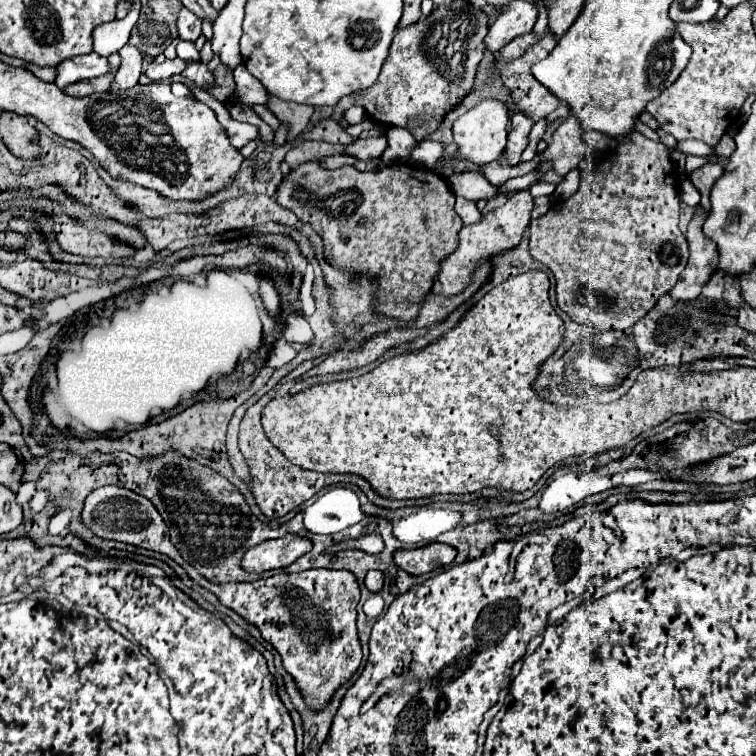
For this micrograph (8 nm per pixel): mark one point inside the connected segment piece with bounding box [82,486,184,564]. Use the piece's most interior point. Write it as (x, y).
(113, 513)

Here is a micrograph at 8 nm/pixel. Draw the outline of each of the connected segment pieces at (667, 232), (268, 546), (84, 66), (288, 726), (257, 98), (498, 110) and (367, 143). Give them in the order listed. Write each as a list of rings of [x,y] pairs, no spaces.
[[[634,132],[632,140],[624,140],[622,144],[618,144],[618,148],[602,164],[582,172],[582,182],[574,196],[570,196],[568,200],[564,200],[562,204],[554,206],[554,208],[550,208],[542,218],[532,220],[532,224],[530,224],[530,254],[534,260],[546,264],[552,270],[552,274],[556,278],[558,308],[562,312],[566,312],[570,316],[570,320],[590,326],[590,328],[596,328],[596,330],[624,330],[624,328],[634,326],[642,316],[646,316],[646,312],[658,302],[658,298],[664,296],[676,284],[676,278],[680,276],[680,272],[684,270],[684,266],[688,262],[688,242],[686,242],[686,236],[678,228],[678,212],[680,212],[678,172],[670,160],[670,150],[662,142],[652,142],[644,134]]]
[[[282,536],[278,540],[270,540],[250,548],[242,558],[242,568],[246,572],[262,574],[268,570],[280,570],[290,566],[294,560],[304,556],[312,548],[310,540],[298,536]]]
[[[96,52],[86,54],[86,56],[76,56],[72,60],[64,60],[62,64],[58,64],[56,86],[58,88],[66,88],[68,84],[74,84],[78,80],[104,76],[108,72],[110,72],[108,58],[102,58]]]
[[[282,720],[282,726],[274,732],[274,742],[280,746],[294,746],[296,738],[294,738],[292,720]]]
[[[240,64],[240,68],[236,68],[234,72],[234,81],[236,83],[235,97],[248,106],[255,104],[268,104],[268,92],[266,88],[252,76],[248,74],[248,70],[244,68],[244,64]]]
[[[484,100],[478,106],[474,106],[472,110],[468,110],[466,114],[462,114],[452,126],[454,142],[458,146],[458,158],[468,160],[468,162],[472,162],[476,166],[490,164],[490,162],[498,160],[498,156],[502,154],[504,144],[506,144],[508,120],[510,120],[508,110],[498,100]]]
[[[386,136],[378,138],[366,138],[366,140],[354,140],[344,148],[344,154],[354,156],[358,160],[370,160],[370,158],[380,158],[380,154],[386,148]]]

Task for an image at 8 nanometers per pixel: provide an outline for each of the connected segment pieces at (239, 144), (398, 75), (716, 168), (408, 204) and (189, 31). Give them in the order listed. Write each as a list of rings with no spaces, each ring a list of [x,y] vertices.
[[[174,75],[172,80],[186,85],[199,101],[205,103],[216,113],[218,122],[220,122],[222,128],[226,130],[226,134],[228,134],[228,138],[230,138],[230,144],[232,144],[236,150],[244,148],[250,140],[256,140],[256,138],[258,138],[258,130],[256,130],[252,124],[242,124],[242,122],[230,118],[225,105],[216,100],[212,94],[197,88],[192,81],[182,75]]]
[[[464,2],[440,6],[428,18],[404,30],[396,30],[376,84],[364,92],[344,96],[334,108],[334,122],[338,122],[348,108],[362,106],[366,118],[372,122],[408,128],[414,140],[422,142],[428,134],[436,132],[446,114],[474,90],[476,68],[486,50],[482,42],[486,32],[488,16]]]
[[[706,164],[706,166],[702,166],[690,174],[692,184],[698,188],[698,192],[702,196],[700,208],[706,212],[708,212],[708,192],[712,190],[712,182],[716,182],[720,178],[720,172],[722,172],[720,164]]]
[[[306,162],[282,180],[276,198],[282,208],[294,212],[298,220],[310,224],[314,232],[322,236],[324,258],[330,266],[380,280],[374,310],[384,318],[414,322],[424,296],[438,278],[440,262],[458,248],[462,220],[458,214],[454,216],[454,194],[448,188],[448,182],[432,170],[410,168],[410,164],[404,162],[386,166],[378,172],[358,172],[352,166],[324,170],[318,162]]]
[[[182,8],[178,16],[178,34],[180,34],[180,40],[188,40],[188,42],[198,40],[202,34],[202,20],[196,14]]]

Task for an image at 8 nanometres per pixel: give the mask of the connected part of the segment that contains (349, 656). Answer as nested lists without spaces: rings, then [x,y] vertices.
[[[184,562],[182,568],[198,586],[210,590],[222,606],[234,610],[260,630],[262,638],[282,656],[284,670],[294,678],[304,704],[314,712],[324,710],[334,692],[358,670],[362,660],[356,634],[356,604],[360,600],[360,588],[348,570],[316,568],[298,574],[282,572],[256,582],[212,584],[188,562]]]

